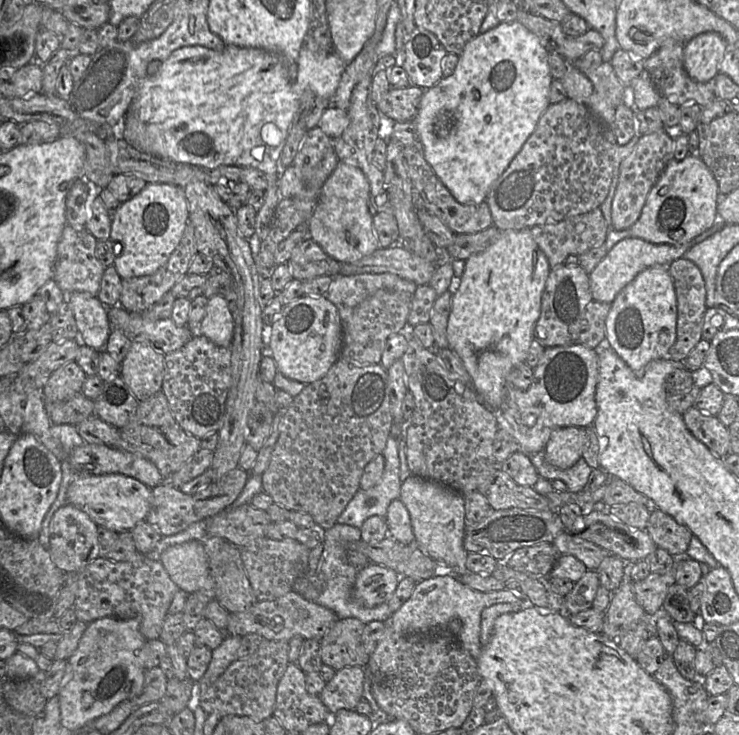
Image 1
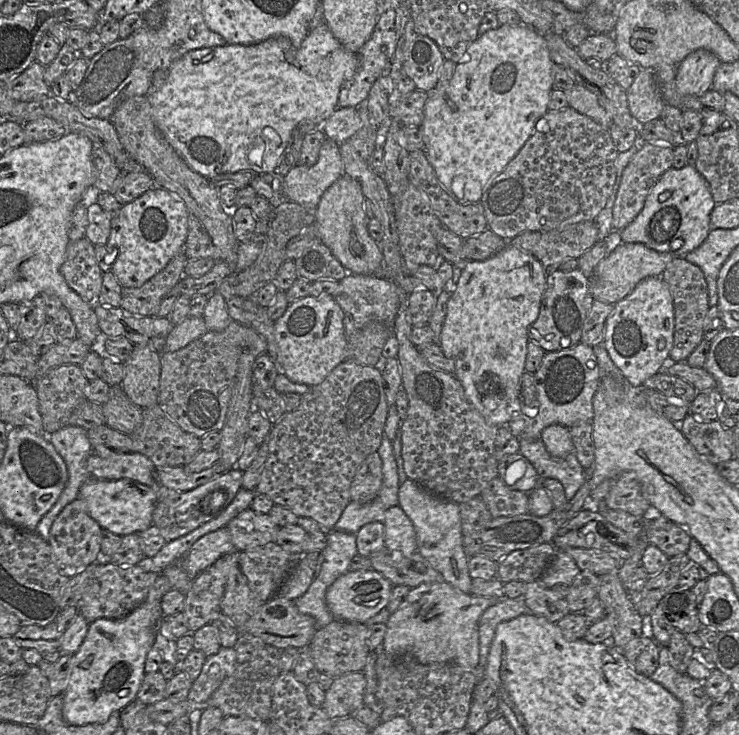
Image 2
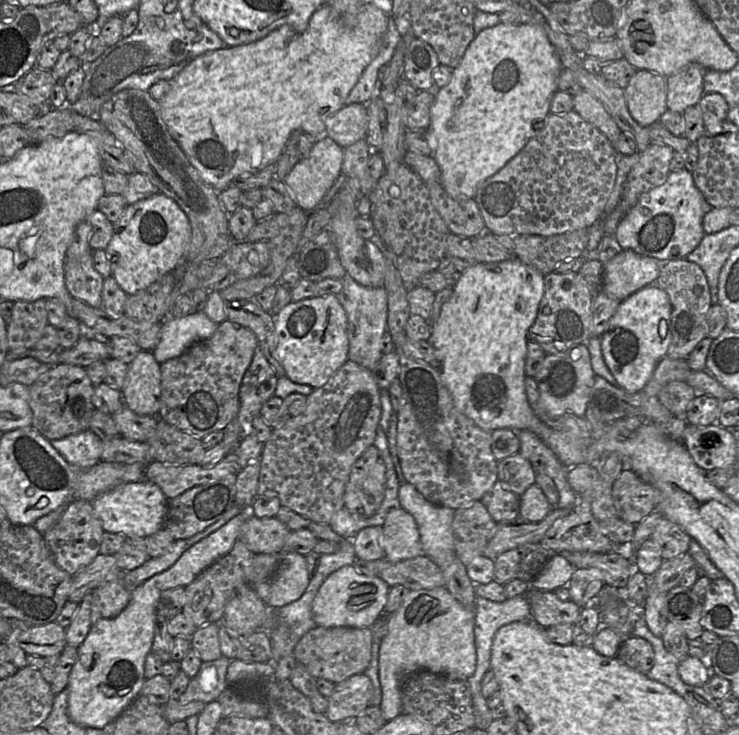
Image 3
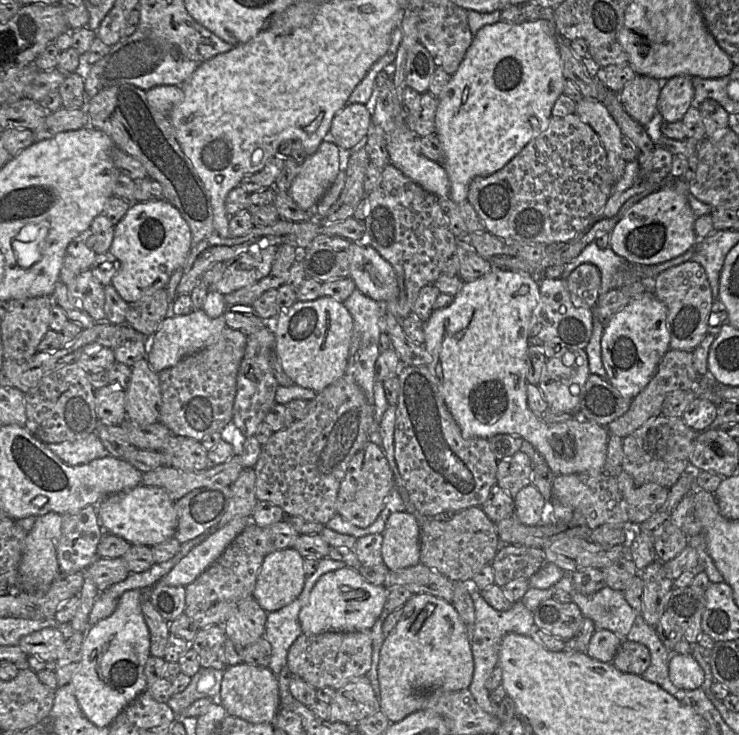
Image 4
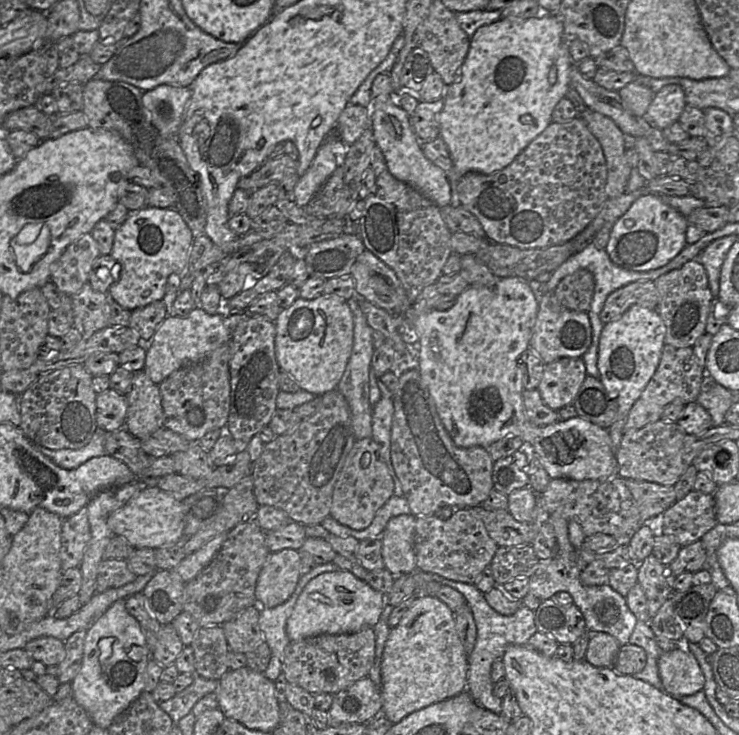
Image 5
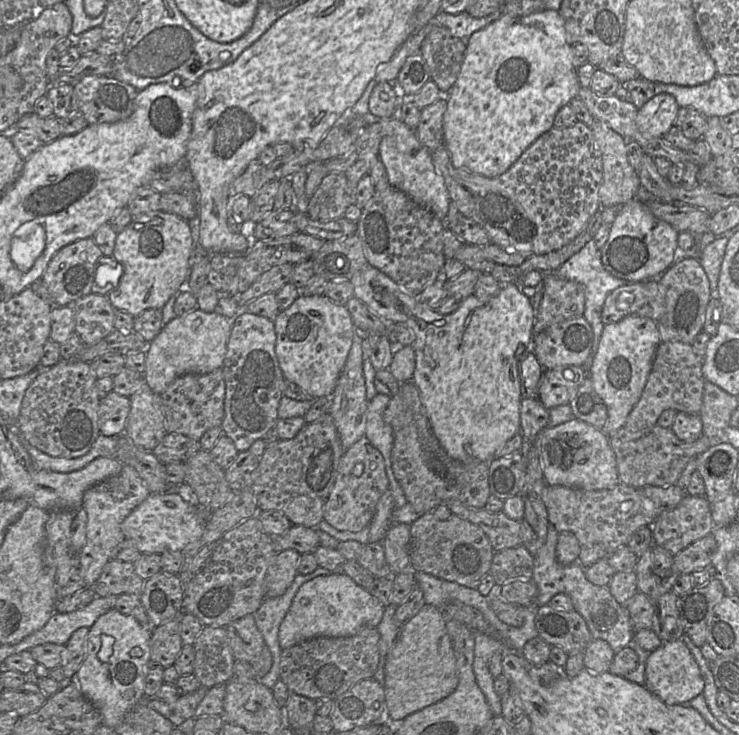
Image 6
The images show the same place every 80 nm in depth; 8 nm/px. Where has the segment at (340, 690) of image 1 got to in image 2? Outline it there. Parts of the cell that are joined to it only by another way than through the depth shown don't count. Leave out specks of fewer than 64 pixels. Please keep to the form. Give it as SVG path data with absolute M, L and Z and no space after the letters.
M363 671L350 672L334 678L325 692L322 709L330 719L353 715L364 705L365 687Z

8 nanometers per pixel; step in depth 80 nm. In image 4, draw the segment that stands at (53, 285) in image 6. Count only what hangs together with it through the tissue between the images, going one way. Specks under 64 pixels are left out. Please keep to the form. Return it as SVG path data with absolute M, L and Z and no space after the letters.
M88 228L69 243L60 270L60 282L67 285L81 272L91 268L96 256L94 250L87 245L91 236L91 229Z

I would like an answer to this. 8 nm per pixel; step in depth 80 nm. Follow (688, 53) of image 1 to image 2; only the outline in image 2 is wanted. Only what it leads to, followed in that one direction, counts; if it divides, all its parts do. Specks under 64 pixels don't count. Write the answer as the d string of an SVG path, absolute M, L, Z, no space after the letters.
M708 50L692 52L677 66L677 91L682 95L702 96L711 88L720 63L719 58Z

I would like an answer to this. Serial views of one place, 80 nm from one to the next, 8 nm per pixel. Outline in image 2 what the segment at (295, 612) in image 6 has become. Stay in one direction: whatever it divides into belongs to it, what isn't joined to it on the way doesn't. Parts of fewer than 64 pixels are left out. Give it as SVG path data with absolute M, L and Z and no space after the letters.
M374 569L348 570L326 592L326 605L334 619L365 623L386 607L393 585Z

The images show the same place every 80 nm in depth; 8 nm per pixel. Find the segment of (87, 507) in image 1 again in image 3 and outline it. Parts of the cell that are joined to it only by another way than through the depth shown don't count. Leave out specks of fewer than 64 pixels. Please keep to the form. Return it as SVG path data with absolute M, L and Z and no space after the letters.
M142 480L123 482L97 496L92 505L105 532L121 534L126 538L145 538L164 527L168 499L156 484Z

